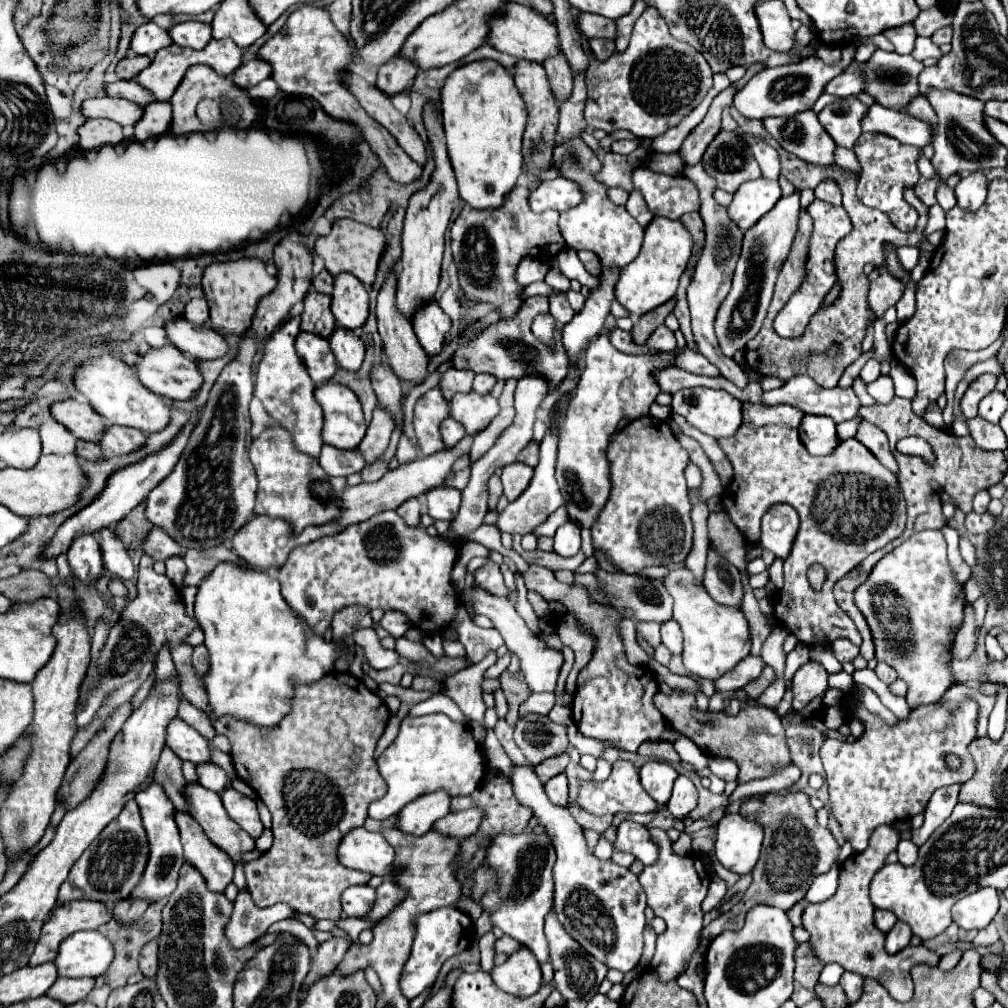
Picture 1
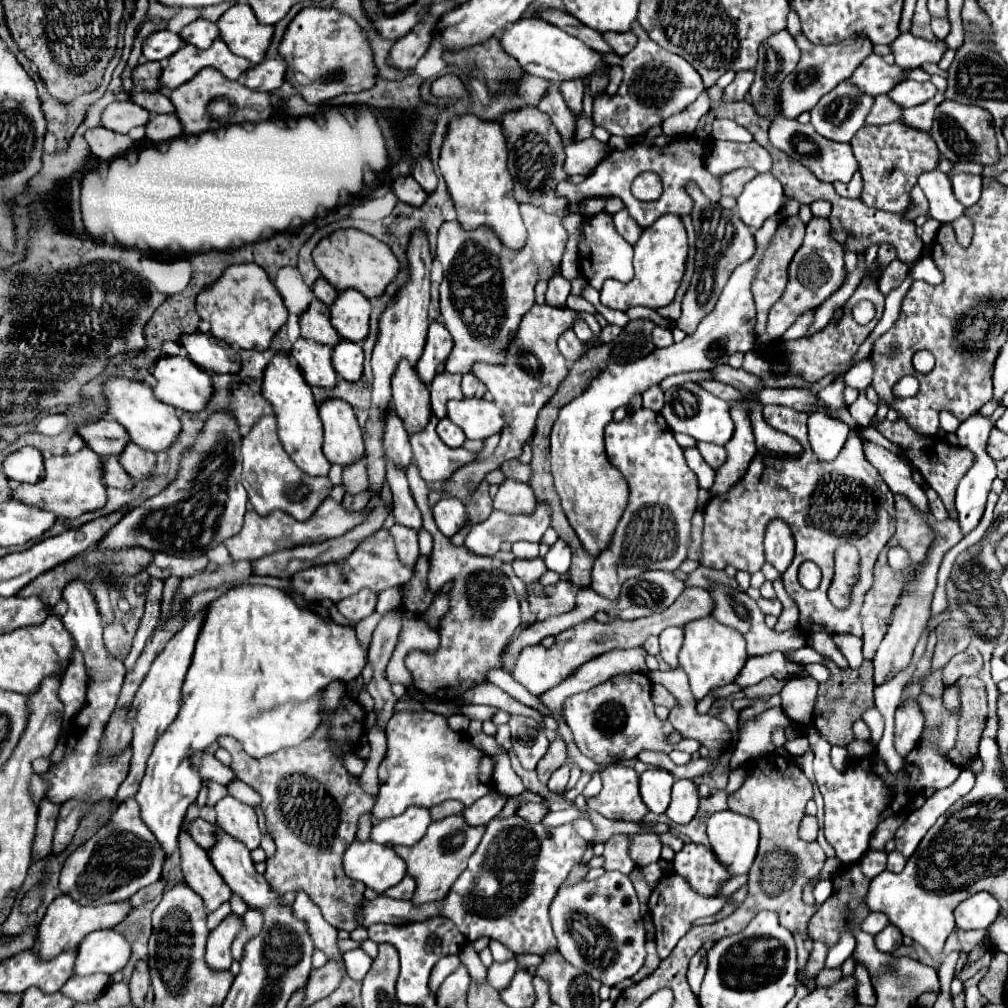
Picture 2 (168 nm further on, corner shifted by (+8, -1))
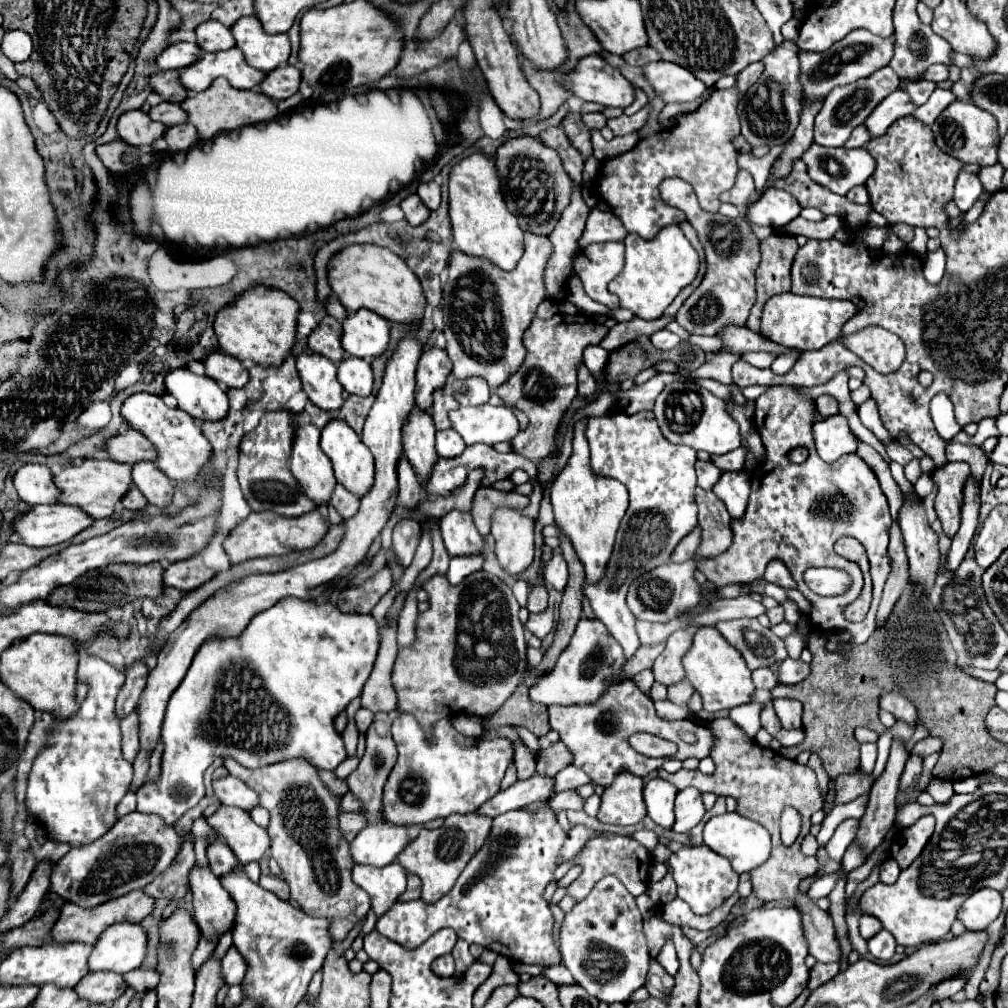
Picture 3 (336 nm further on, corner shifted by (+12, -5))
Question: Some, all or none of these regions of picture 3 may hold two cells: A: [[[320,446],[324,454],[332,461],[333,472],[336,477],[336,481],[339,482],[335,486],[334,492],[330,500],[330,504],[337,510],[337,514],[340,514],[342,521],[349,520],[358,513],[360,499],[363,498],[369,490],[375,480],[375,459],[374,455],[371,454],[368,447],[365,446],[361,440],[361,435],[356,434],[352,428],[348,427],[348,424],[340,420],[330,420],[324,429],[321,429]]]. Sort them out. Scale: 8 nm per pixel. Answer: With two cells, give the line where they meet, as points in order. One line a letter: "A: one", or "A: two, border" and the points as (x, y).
A: two, border (339, 482), (349, 490), (359, 499)

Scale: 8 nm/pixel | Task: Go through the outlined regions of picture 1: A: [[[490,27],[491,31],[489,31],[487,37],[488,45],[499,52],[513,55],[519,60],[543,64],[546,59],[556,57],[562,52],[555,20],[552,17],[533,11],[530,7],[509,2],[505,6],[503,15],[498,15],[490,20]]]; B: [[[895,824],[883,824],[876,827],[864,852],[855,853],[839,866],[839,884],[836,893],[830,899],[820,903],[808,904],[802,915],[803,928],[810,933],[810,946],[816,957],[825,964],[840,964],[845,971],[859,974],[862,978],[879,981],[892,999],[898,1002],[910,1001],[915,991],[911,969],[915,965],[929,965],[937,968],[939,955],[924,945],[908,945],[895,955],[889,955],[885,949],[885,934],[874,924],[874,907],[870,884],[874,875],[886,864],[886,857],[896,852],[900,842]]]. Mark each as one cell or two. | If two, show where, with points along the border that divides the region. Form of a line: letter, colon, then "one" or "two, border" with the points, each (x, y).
A: one
B: one

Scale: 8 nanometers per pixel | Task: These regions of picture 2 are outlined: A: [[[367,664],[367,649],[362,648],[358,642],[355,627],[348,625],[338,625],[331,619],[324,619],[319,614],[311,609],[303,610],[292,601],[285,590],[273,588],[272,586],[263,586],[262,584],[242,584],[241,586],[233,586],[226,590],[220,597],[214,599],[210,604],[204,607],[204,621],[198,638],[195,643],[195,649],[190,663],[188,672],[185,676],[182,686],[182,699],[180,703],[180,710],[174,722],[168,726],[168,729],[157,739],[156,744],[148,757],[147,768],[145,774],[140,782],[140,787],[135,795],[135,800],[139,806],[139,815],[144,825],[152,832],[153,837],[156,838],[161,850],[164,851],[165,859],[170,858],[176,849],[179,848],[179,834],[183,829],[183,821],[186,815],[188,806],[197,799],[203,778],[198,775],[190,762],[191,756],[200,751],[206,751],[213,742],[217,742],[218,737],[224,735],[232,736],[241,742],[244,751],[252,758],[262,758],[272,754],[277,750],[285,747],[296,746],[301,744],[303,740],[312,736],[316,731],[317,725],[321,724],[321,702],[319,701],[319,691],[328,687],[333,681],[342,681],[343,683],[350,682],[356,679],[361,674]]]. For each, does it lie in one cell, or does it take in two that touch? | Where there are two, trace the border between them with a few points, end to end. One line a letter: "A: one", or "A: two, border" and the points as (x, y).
A: one

